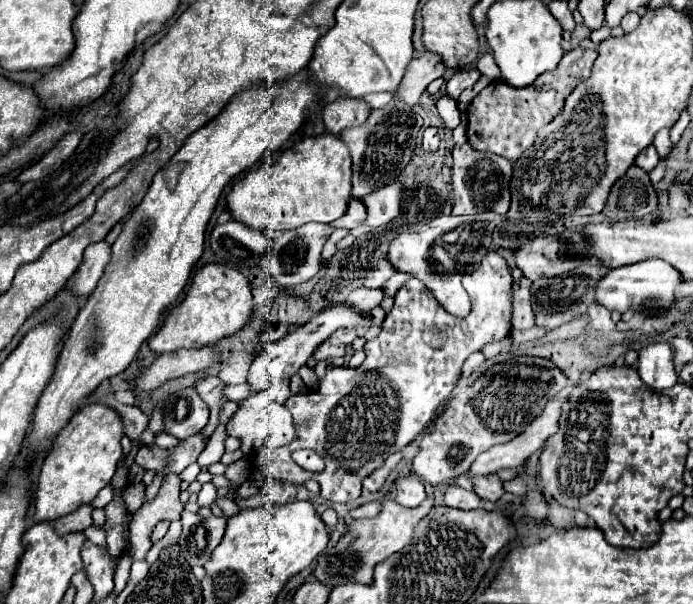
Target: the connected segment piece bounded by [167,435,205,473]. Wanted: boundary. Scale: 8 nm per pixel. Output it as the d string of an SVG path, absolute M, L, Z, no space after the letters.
M197 435L189 437L187 441L183 441L183 445L179 445L179 447L173 449L173 459L169 461L167 469L175 471L175 473L183 471L187 465L191 465L191 463L197 461L197 457L203 451L203 447L205 447L203 437L197 437Z

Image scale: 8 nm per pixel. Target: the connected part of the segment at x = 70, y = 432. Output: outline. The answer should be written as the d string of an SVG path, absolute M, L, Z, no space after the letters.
M89 403L73 417L67 429L55 439L55 447L45 457L35 491L35 521L53 521L77 507L91 503L95 495L111 481L117 463L123 457L121 437L125 425L115 409L101 403Z

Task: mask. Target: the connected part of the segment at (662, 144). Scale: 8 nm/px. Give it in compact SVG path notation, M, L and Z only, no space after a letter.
M661 129L661 131L655 135L653 145L657 147L657 151L659 151L659 155L661 155L661 157L663 157L663 155L667 155L667 151L669 151L669 147L671 147L671 141L669 141L669 129Z

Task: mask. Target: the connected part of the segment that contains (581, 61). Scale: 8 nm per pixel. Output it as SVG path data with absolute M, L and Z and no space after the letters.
M571 49L563 55L561 63L553 71L541 75L533 85L513 87L501 79L491 81L467 107L469 143L479 151L497 153L511 161L517 161L527 149L535 145L539 129L549 125L563 111L563 103L569 93L579 83L589 79L595 59L597 51L593 49Z

